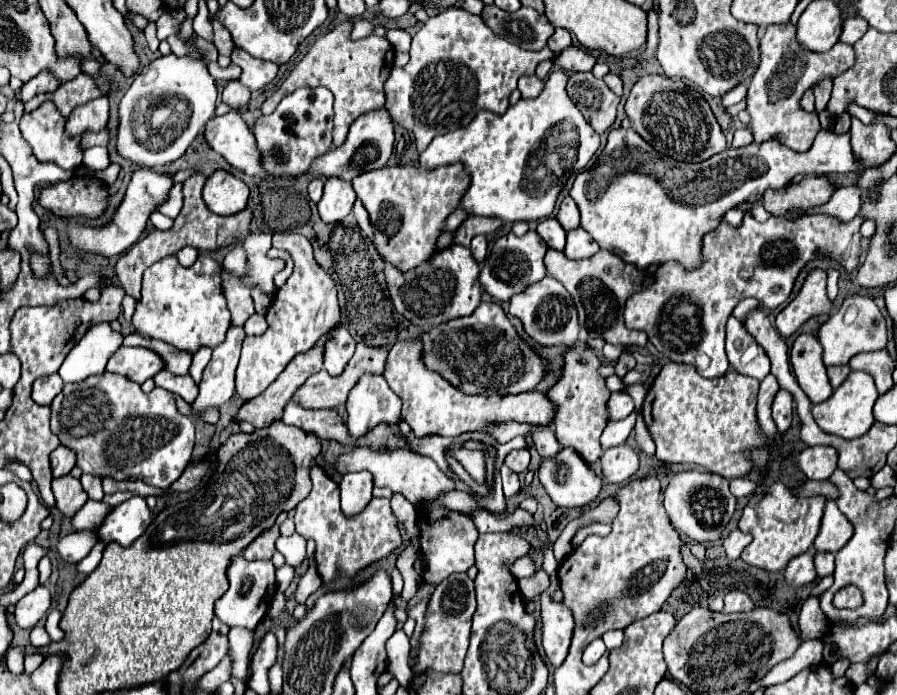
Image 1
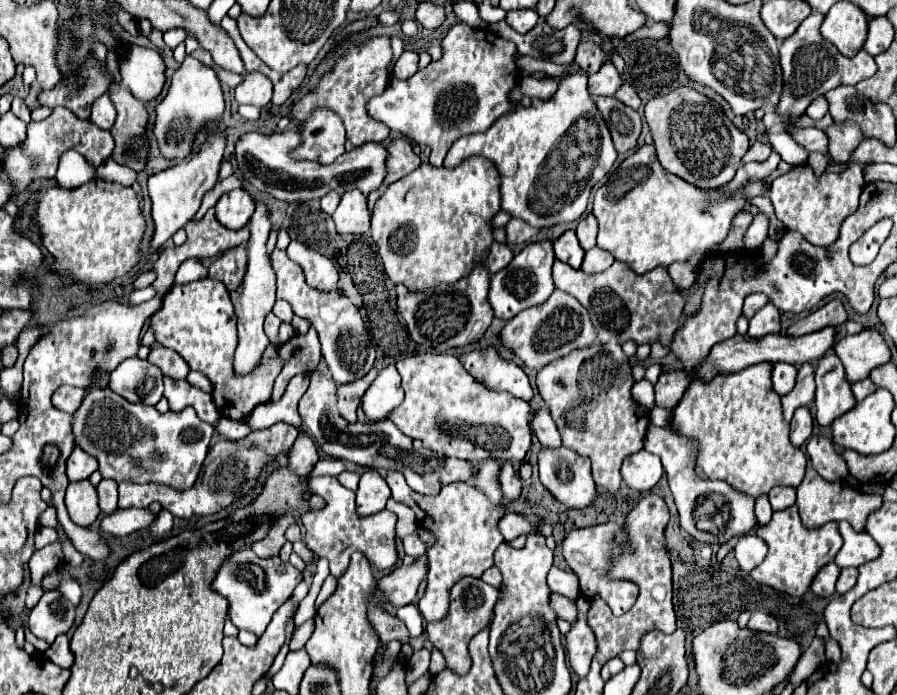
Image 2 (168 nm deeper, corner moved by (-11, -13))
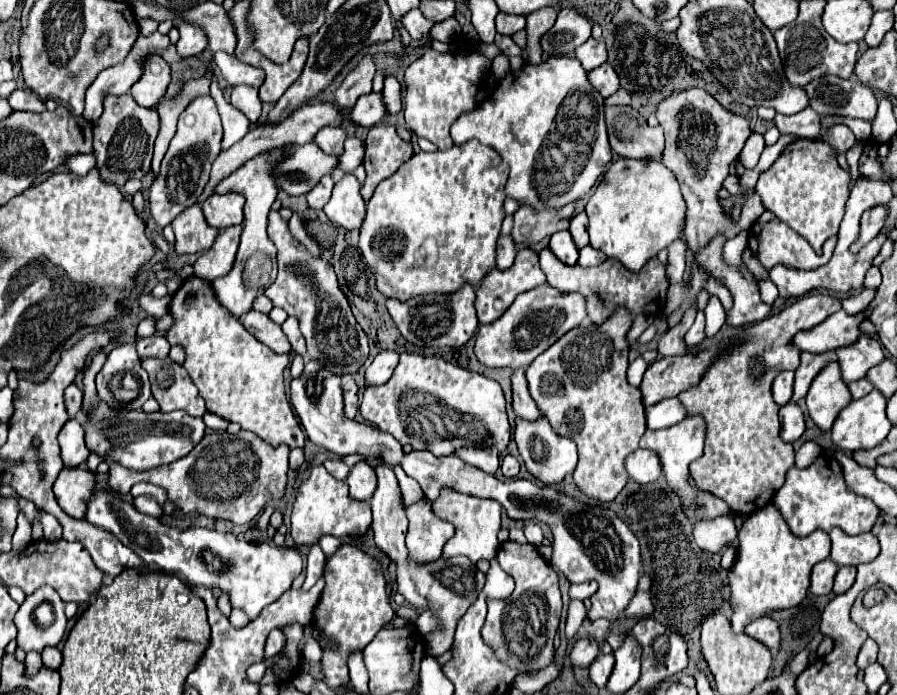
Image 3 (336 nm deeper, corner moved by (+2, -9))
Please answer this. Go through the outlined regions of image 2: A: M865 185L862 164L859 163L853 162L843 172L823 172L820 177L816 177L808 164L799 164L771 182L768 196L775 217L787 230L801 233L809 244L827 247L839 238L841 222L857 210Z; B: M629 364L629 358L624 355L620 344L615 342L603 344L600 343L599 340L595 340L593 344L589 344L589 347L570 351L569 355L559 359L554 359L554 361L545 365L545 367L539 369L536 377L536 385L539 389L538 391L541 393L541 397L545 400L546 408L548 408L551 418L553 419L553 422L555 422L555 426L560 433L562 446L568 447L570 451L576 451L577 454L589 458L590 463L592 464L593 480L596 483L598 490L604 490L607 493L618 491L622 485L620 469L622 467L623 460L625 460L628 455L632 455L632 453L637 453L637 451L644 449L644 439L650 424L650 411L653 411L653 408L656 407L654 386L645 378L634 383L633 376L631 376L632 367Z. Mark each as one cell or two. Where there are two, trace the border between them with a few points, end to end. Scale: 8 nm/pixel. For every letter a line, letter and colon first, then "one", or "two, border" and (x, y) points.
A: one
B: two, border (634, 383), (631, 386), (631, 396), (649, 412)

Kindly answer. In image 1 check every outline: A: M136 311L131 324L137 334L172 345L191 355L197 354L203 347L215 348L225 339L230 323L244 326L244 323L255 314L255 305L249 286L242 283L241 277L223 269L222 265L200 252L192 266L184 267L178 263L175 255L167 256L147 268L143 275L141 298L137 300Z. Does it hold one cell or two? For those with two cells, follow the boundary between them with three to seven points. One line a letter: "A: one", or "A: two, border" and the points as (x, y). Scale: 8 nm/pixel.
A: two, border (223, 269), (220, 272), (221, 289), (225, 297), (231, 322)

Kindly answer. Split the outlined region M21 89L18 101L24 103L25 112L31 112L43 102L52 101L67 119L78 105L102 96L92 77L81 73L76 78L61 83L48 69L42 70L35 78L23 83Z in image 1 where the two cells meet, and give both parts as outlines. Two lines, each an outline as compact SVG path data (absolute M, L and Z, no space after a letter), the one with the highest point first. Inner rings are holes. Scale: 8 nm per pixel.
M42 70L35 78L31 78L29 82L23 83L18 101L26 103L37 94L55 92L59 86L61 86L61 80L51 70Z
M81 73L76 78L61 83L61 86L55 92L44 92L32 97L28 102L24 103L25 112L31 112L32 109L38 108L43 102L52 101L61 111L61 114L68 119L68 115L78 105L99 98L99 96L102 96L102 92L96 86L94 79Z

